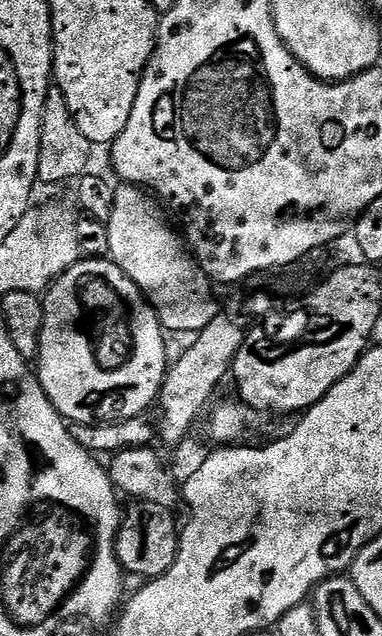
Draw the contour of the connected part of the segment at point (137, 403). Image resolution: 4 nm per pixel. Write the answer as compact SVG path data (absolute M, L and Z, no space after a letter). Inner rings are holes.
M82 258L76 264L70 266L58 280L53 281L49 285L44 293L43 303L45 306L45 317L43 318L43 330L41 331L41 345L37 351L37 359L35 361L35 375L43 386L47 398L53 403L59 415L64 416L66 421L87 425L96 425L98 422L122 421L146 415L150 411L148 408L152 404L154 407L155 401L160 397L161 384L165 381L165 373L167 371L165 339L167 339L167 336L161 327L161 319L158 318L157 311L150 306L145 295L135 286L135 282L131 282L131 278L127 278L125 271L109 258L99 260Z

